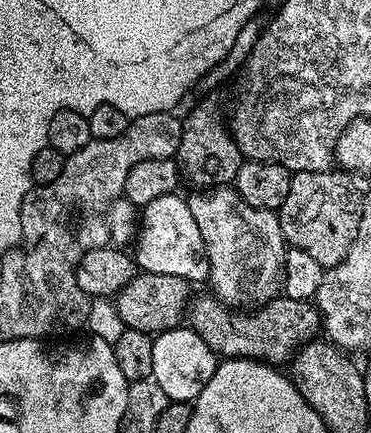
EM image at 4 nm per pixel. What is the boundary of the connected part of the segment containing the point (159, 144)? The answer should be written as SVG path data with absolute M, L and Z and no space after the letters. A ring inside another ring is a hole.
M168 112L135 117L130 120L127 131L115 136L114 139L90 138L79 151L66 156L63 172L55 182L34 186L24 196L23 205L20 207L21 249L28 257L37 257L37 273L41 273L41 281L49 281L49 285L45 285L49 293L53 293L53 289L69 289L69 281L76 281L76 267L82 255L95 248L105 247L107 240L111 239L109 224L104 219L102 211L124 194L130 168L135 163L146 162L147 159L176 156L179 141L182 139L182 120L175 116L177 115ZM75 209L85 209L93 215L87 216L76 231L72 231L65 219Z

